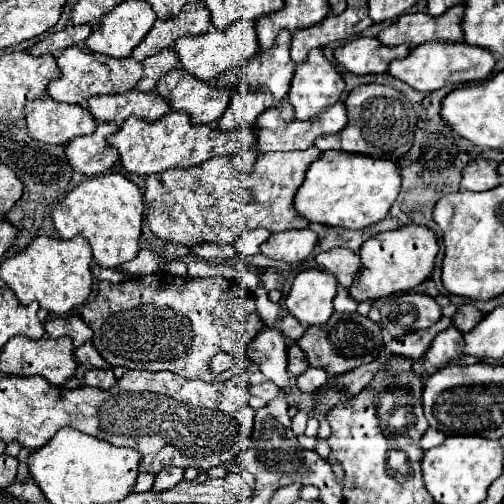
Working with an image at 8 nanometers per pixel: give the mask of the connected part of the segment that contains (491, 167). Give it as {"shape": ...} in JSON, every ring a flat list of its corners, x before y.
{"shape":[[477,159,469,163,467,167,463,167,461,175,463,175,461,185,467,191,487,191,503,181,501,175,497,173,497,163,487,159]]}

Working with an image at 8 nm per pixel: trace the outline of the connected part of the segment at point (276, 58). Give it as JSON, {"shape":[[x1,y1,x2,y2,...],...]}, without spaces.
{"shape":[[281,29,275,37,271,49,261,51,241,63,239,67,229,69,217,79,219,87,231,87,235,83,251,85,251,89,267,89,279,101,287,95,287,87,291,85,291,75,295,73,295,63,291,61,291,31]]}

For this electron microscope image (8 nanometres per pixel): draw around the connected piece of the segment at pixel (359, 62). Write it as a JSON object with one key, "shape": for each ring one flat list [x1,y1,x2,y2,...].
{"shape":[[359,37,335,49,335,59,353,75,381,75,395,59,407,57,409,45,385,47,375,37]]}

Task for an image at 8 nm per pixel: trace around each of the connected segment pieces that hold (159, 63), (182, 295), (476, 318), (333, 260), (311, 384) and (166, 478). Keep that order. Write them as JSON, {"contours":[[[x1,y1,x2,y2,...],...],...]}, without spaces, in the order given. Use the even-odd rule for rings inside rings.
{"contours":[[[173,47,171,49,163,49,161,53,157,53,153,57,147,57,143,61,143,67,145,67,143,69,143,77,139,79,137,89,141,89,141,91,153,91,161,75,165,75,167,71,179,67,179,57,177,57,177,53,175,53]],[[155,273,145,277,131,277,119,285,101,281,97,297,83,305,81,309,83,321,93,329,93,345,103,355,103,359,111,367,127,367,127,369,141,369,141,371,171,371,175,375,187,379,205,379,209,383,227,381,229,377,241,373,237,369,247,359,247,345,263,329,263,321,257,315,255,299,249,289,235,281,223,277,209,277,209,279,191,279,191,277,175,277,167,273],[229,353,235,359,235,367,213,373,209,363,213,355]],[[459,305,459,307,457,307,457,313,455,313,455,317,453,317,453,323,455,323,455,327,459,327,459,331,467,333,467,331,471,331,481,319,483,319,483,313,481,313,475,305]],[[337,247,337,249,331,249,331,251,319,253,315,257,315,261,325,271,335,275,339,285,343,285,343,287,351,287,357,271,359,271,359,255,351,249,345,249,345,247]],[[309,367,303,375,299,375,299,387,303,387,303,391,317,391,319,387,325,385,327,379,329,375,325,371]],[[165,467,157,477,155,477,155,491,167,491,175,487,179,481,183,481,183,469,179,467]]]}

